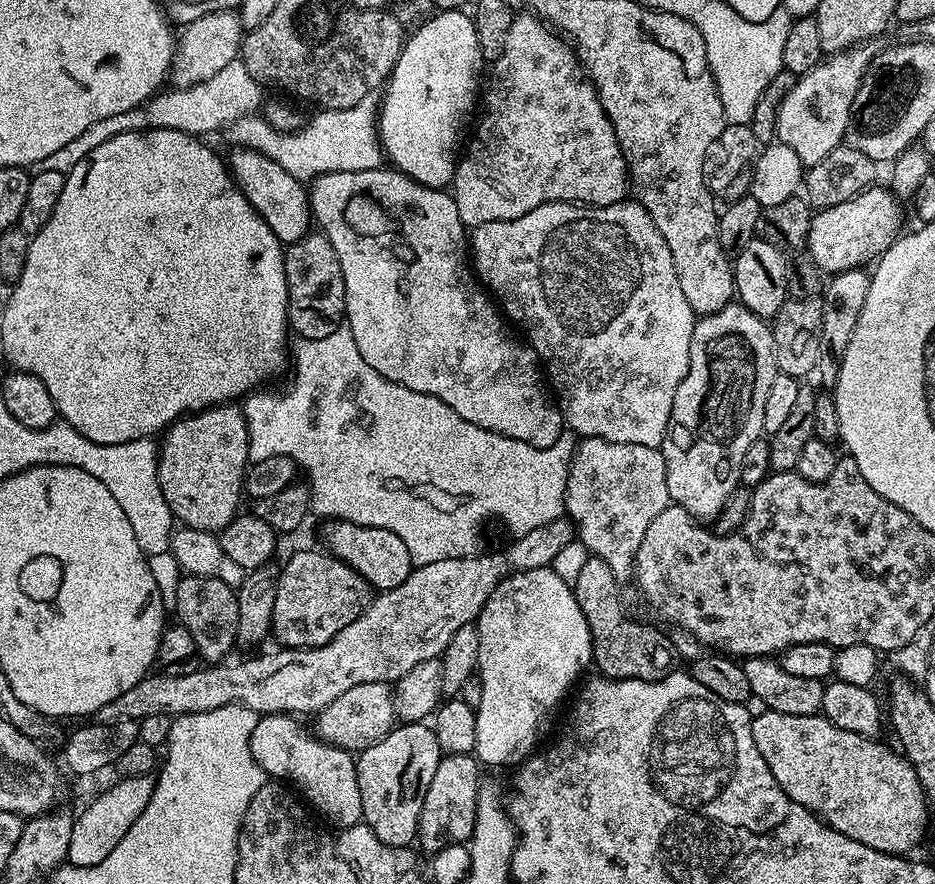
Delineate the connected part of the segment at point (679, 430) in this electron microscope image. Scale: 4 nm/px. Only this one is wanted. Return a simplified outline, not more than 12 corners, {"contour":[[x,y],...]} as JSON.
{"contour":[[701,316],[662,451],[695,520],[741,487],[777,374],[769,321]]}

